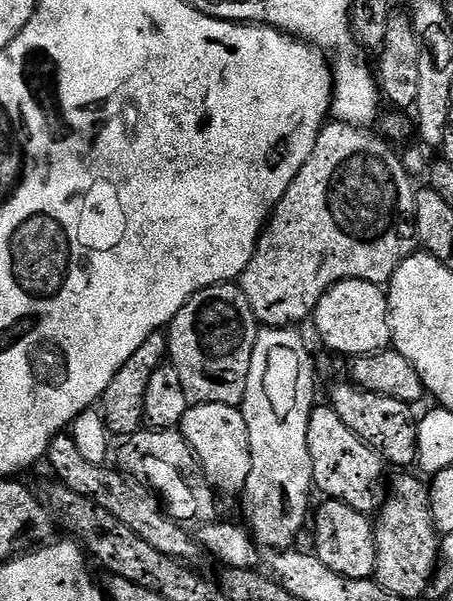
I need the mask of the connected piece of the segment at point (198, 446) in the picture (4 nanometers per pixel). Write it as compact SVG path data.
M219 403L190 405L183 415L179 432L191 447L201 472L218 494L244 494L247 475L251 475L251 439L238 406Z

